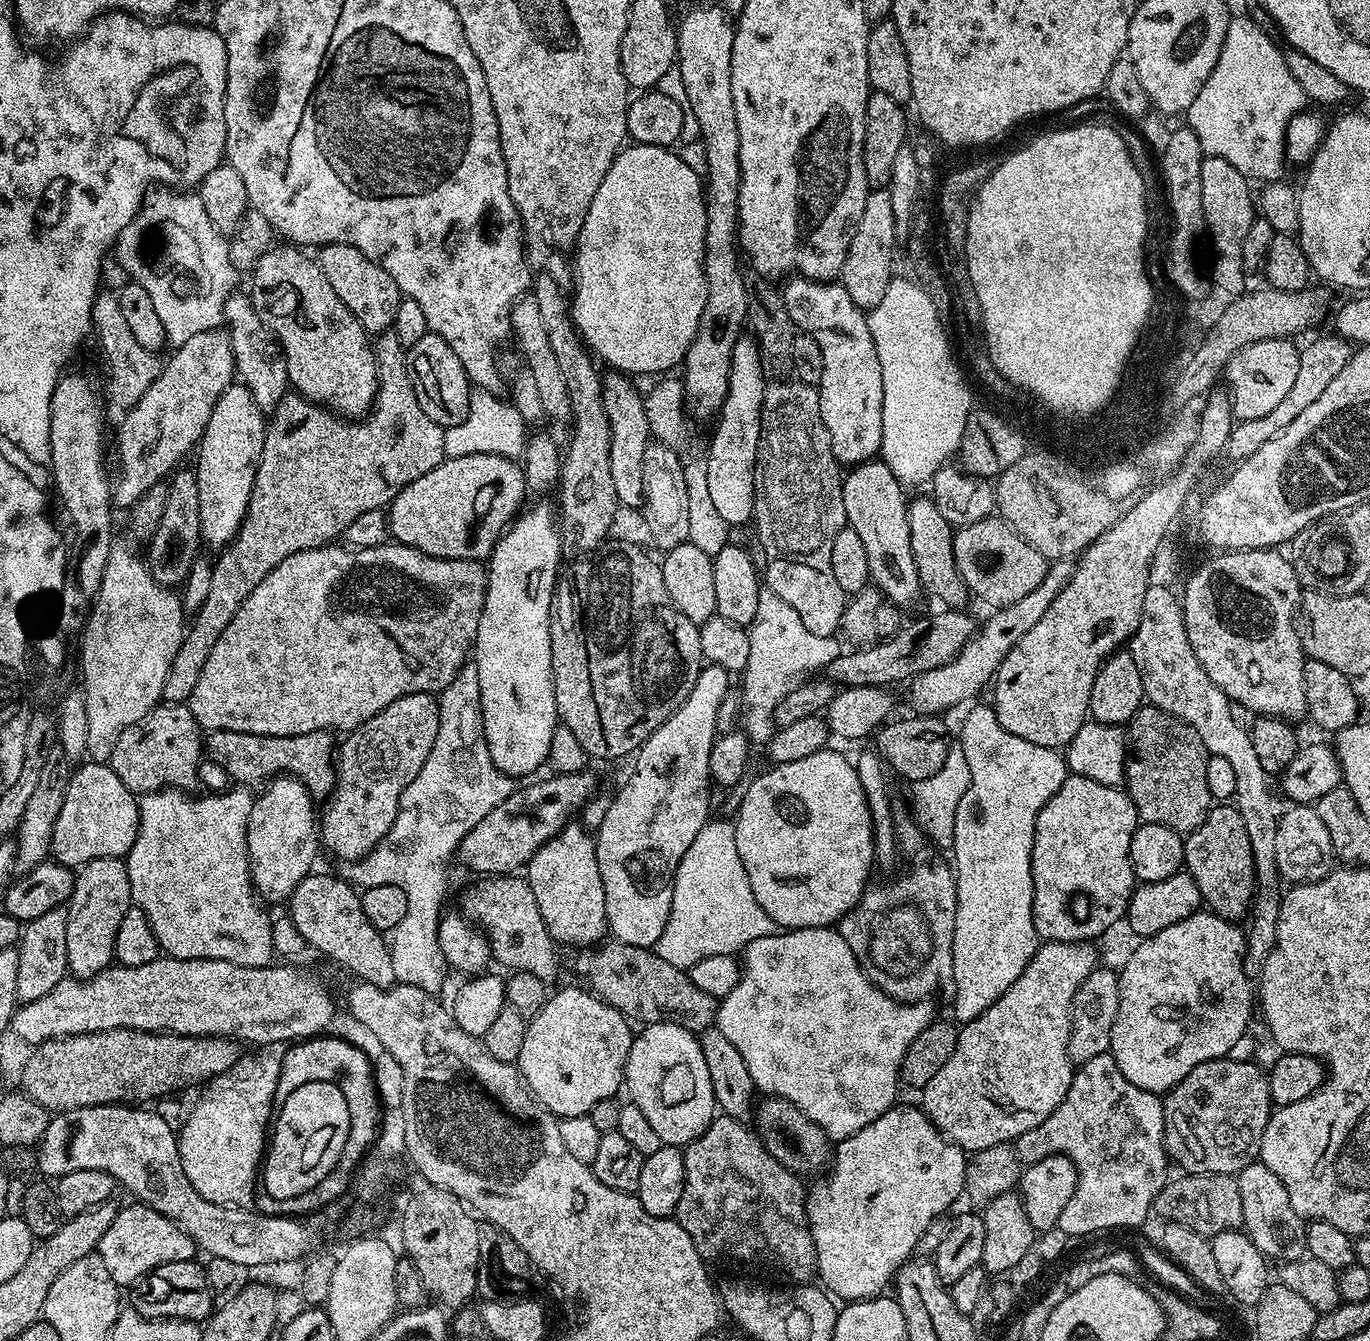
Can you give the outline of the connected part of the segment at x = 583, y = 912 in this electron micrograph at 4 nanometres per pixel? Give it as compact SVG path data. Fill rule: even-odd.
M583 823L565 824L561 832L540 847L527 862L526 879L530 890L534 890L538 910L542 910L542 922L546 922L546 930L557 945L577 944L576 948L583 950L605 939L606 894L602 890L602 874L598 874L596 842Z

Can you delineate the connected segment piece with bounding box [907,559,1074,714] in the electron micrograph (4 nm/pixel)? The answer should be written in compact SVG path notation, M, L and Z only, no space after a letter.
M1071 559L1051 561L1051 563L1049 563L1048 565L1048 573L1046 573L1045 576L1042 578L1042 582L1038 582L1037 588L1035 588L1034 590L1030 590L1030 594L1025 594L1023 598L1018 598L1018 602L1010 602L1006 606L997 607L995 611L993 611L996 613L994 613L993 616L990 617L989 620L986 621L985 624L981 626L981 628L979 625L978 631L975 633L975 635L973 635L972 639L968 640L964 644L964 648L961 650L961 652L959 652L959 654L957 654L957 656L953 658L953 660L950 661L950 663L943 664L942 666L938 666L934 670L926 670L921 674L921 676L912 677L910 683L907 685L907 688L909 687L908 696L910 699L912 699L913 706L916 707L913 709L915 709L915 711L920 714L944 714L944 711L946 711L947 708L952 708L955 706L955 704L962 703L963 700L969 699L968 701L971 701L973 698L976 698L976 697L971 698L971 696L978 695L979 692L982 691L983 688L987 686L987 684L989 687L989 685L993 683L994 677L996 675L996 671L998 670L998 666L1002 666L1002 658L1006 658L1006 654L1010 654L1010 650L1014 646L1014 642L1018 642L1018 638L1022 638L1022 634L1027 634L1028 631L1031 628L1033 628L1035 624L1038 623L1038 618L1042 618L1042 614L1046 614L1046 610L1050 610L1050 606L1054 602L1054 598L1058 598L1058 594L1060 593L1060 591L1064 589L1064 587L1066 586L1066 582L1070 579L1070 577L1072 577L1073 567L1074 567L1074 564Z

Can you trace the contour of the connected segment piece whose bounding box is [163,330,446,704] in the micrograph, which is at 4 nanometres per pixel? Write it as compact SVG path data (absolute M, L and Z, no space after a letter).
M389 330L379 333L374 351L380 385L372 411L359 422L345 422L335 412L311 403L299 394L285 394L277 402L266 424L262 458L256 467L254 490L250 494L246 518L242 522L240 533L215 557L210 594L194 613L193 620L196 621L193 624L191 621L190 627L185 631L182 646L172 659L164 683L163 699L167 703L182 704L192 697L192 691L194 686L198 686L202 666L206 666L206 658L214 642L218 642L222 630L226 630L238 606L246 602L254 586L258 586L266 578L266 574L270 574L270 570L278 566L278 562L290 558L290 554L322 548L325 544L331 544L337 538L343 537L346 526L350 526L350 522L354 522L358 514L366 510L387 509L392 499L403 488L410 486L414 478L430 474L430 470L434 470L445 460L444 429L426 418L426 410L418 406L418 394L412 385L412 373L408 371L405 344L398 338L395 330Z

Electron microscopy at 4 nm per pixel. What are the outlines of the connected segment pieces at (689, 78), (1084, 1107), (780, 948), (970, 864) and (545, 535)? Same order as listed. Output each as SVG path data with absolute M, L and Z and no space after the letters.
M712 2L712 4L696 4L693 8L688 8L684 12L684 17L679 17L678 27L676 29L676 54L678 57L678 67L681 72L683 85L686 86L686 104L690 109L690 116L696 119L696 124L700 127L700 136L704 139L704 164L708 167L708 176L706 172L706 191L704 193L704 205L706 206L706 234L704 235L704 277L706 278L706 286L708 293L706 294L706 306L702 310L702 318L698 326L698 334L694 338L694 342L690 342L688 353L684 356L684 363L682 365L682 383L684 385L684 403L687 411L693 417L696 416L700 420L704 420L707 416L715 417L721 406L724 404L724 399L728 393L728 383L730 382L730 362L734 354L734 346L737 340L742 335L742 329L745 327L748 320L748 286L746 283L746 276L740 273L740 260L738 255L738 190L740 189L740 143L738 142L738 114L734 114L734 90L730 90L730 54L734 50L734 24L730 19L729 13L725 12L720 7L719 3Z
M1111 1051L1090 1058L1090 1062L1079 1065L1072 1073L1070 1090L1066 1098L1034 1130L1026 1130L1014 1141L1016 1157L1021 1165L1027 1166L1047 1156L1065 1156L1074 1162L1078 1182L1074 1198L1066 1202L1058 1227L1069 1238L1088 1236L1091 1232L1100 1232L1103 1228L1136 1228L1148 1212L1153 1211L1158 1194L1164 1189L1170 1173L1170 1157L1164 1150L1164 1102L1157 1093L1142 1090L1118 1070Z
M835 927L794 928L778 930L766 938L754 938L754 942L748 944L742 953L742 971L738 986L734 986L734 990L730 990L730 994L726 994L719 1001L714 1027L722 1030L722 1034L726 1034L726 1039L738 1049L738 1054L742 1054L742 1058L746 1061L746 1070L750 1070L750 1078L754 1078L757 1089L765 1097L776 1096L780 1100L788 1100L794 1106L798 1106L798 1110L802 1110L802 1114L806 1114L810 1122L817 1124L828 1135L829 1141L839 1142L858 1134L862 1126L870 1126L874 1118L886 1114L886 1110L890 1110L897 1103L896 1091L902 1088L900 1079L902 1058L906 1058L910 1042L914 1042L914 1038L918 1038L918 1034L922 1034L922 1030L926 1030L926 1026L930 1026L933 1020L937 1019L938 1012L932 1009L932 1003L931 999L915 1002L890 999L882 989L869 980L858 958L854 958L854 950L846 946L846 938L842 938L842 934Z
M975 704L971 705L973 708L965 714L964 721L960 724L958 746L962 750L962 754L966 754L966 766L970 766L970 786L966 790L966 794L962 794L962 802L958 802L958 814L954 814L954 842L950 849L951 855L956 855L956 864L954 863L956 917L954 918L954 950L952 951L950 988L953 988L952 1008L956 1011L957 1018L955 1017L955 1019L960 1022L978 1018L978 1014L982 1014L990 1006L994 1006L994 1002L998 1002L998 998L1002 998L1002 994L1006 994L1006 990L1010 990L1010 986L1014 986L1014 982L1018 982L1018 974L1022 974L1022 970L1026 970L1030 958L1034 958L1038 947L1034 914L1032 913L1032 903L1034 902L1034 878L1032 877L1034 826L1038 822L1038 814L1042 810L1042 806L1046 806L1046 802L1050 802L1050 798L1054 798L1054 794L1058 794L1062 782L1066 782L1070 775L1067 759L1057 749L1034 746L1034 742L1026 742L1022 738L1018 738L1018 734L1010 734L1010 730L1006 730L1002 726L1002 722L998 722L995 707L988 705L987 708L984 704Z
M544 504L530 508L521 511L508 525L487 561L486 602L474 645L474 662L478 666L478 686L482 686L484 729L490 756L500 772L513 778L528 776L539 764L547 761L550 738L558 723L552 689L552 614L556 582L562 568L562 545L557 513L553 509L551 512Z

